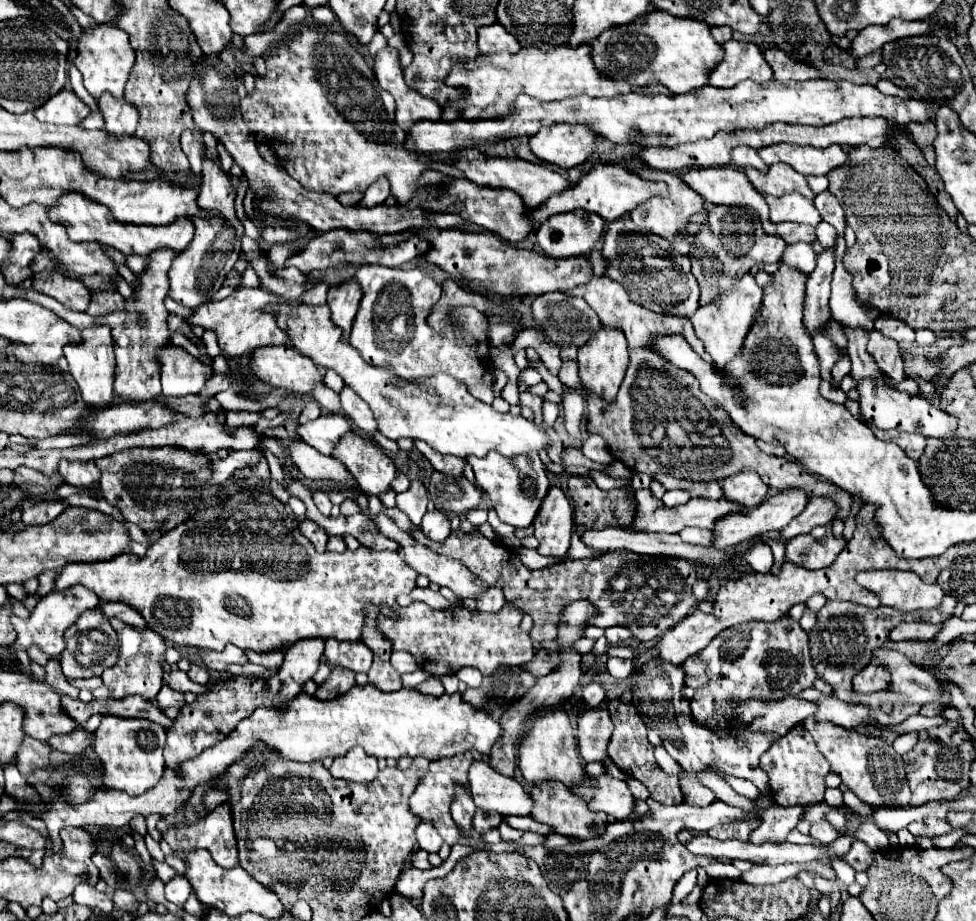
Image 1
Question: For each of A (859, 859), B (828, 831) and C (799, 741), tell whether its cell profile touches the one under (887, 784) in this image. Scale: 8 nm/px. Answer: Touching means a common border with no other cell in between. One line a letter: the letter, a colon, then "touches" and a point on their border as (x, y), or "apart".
A: apart
B: apart
C: touches (816, 745)

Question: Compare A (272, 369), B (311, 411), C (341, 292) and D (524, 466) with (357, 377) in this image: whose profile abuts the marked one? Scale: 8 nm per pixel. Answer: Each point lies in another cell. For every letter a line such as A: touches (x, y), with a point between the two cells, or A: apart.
A: touches (305, 356)
B: apart
C: touches (335, 325)
D: touches (489, 451)

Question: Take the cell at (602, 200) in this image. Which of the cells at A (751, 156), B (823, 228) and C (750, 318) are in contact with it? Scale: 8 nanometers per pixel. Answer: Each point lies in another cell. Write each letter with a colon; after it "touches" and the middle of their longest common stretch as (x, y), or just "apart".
A: apart
B: apart
C: apart

